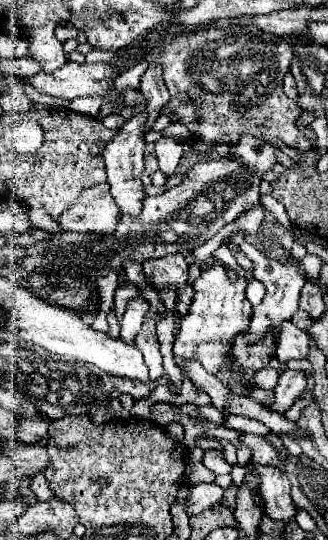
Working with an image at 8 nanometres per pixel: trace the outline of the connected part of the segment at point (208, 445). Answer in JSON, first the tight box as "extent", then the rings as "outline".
{"extent":[197,437,225,451],"outline":[[[199,437],[197,439],[197,447],[201,447],[203,451],[225,451],[223,445],[219,443],[219,439],[211,439],[211,437]]]}

